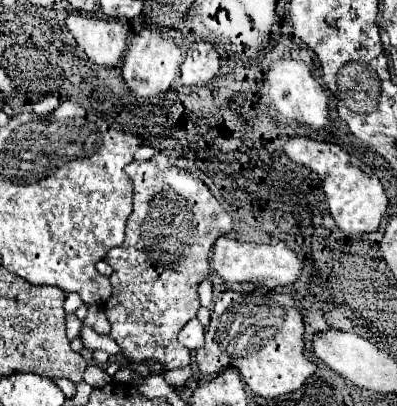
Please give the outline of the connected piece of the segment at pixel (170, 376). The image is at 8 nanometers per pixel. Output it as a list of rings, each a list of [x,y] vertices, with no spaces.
[[[187,366],[187,368],[175,368],[175,370],[167,370],[165,374],[163,374],[163,378],[165,378],[165,382],[167,384],[171,384],[173,388],[177,388],[177,386],[183,386],[185,382],[187,382],[187,378],[191,376],[191,368]]]

